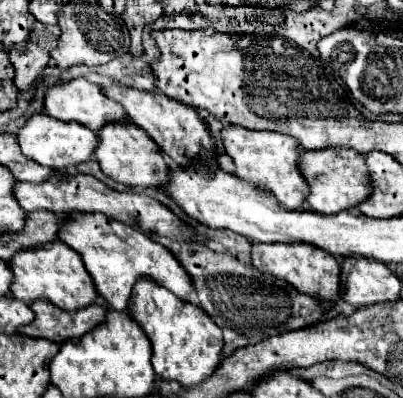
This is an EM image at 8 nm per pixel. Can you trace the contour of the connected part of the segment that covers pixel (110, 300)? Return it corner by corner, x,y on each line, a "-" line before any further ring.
92,213
90,217
70,217
70,221
62,225
60,239
82,255
84,265
94,279
96,291
110,309
126,311
132,287
140,279
150,279
170,289
184,301
190,301
190,293
194,295
194,281
170,249
152,241
144,233
134,233
134,229
130,229
130,225
122,225
122,221
110,221
110,217
102,217
100,213

